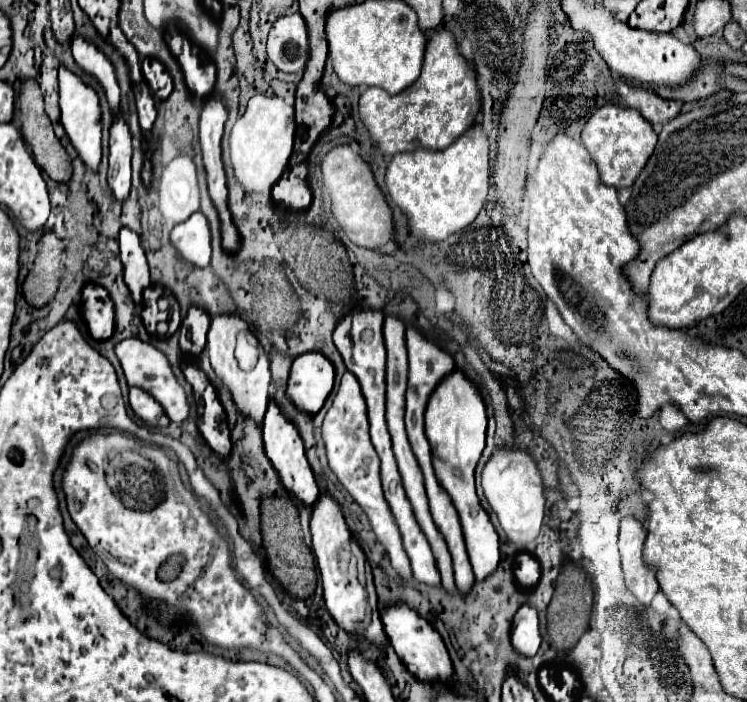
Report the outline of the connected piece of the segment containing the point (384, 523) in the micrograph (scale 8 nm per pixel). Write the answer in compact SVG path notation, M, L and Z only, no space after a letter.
M345 371L343 379L341 379L341 385L339 385L339 391L337 391L337 395L333 399L333 405L325 415L323 441L325 441L325 449L327 449L327 457L329 457L329 467L339 477L341 485L363 507L363 511L369 517L369 523L371 523L377 539L387 549L395 571L403 579L411 579L413 573L411 573L411 567L409 567L409 557L405 555L397 523L393 519L393 513L391 513L385 497L383 497L381 479L379 479L379 457L377 457L377 451L373 449L371 439L369 439L369 423L367 423L365 399L363 399L361 387L357 383L357 377L353 373L349 373L349 371Z

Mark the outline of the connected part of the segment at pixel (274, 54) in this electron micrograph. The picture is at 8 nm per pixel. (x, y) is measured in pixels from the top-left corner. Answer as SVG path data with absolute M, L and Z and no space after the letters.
M299 13L279 17L267 39L267 55L279 71L301 73L309 59L307 25Z

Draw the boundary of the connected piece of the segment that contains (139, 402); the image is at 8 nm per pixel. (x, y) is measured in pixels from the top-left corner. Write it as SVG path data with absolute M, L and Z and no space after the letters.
M131 387L129 389L129 405L147 423L157 425L157 427L169 425L169 417L165 415L163 407L147 391L143 391L139 387Z

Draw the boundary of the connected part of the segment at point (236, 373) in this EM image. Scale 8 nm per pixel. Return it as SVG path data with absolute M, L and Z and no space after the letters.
M219 313L215 317L211 317L211 327L207 331L207 349L209 349L209 359L211 365L215 369L215 373L221 377L221 381L225 383L225 387L229 389L229 393L233 395L233 401L237 405L237 409L255 419L257 423L263 421L263 415L267 411L267 403L269 403L269 381L271 381L271 373L269 373L269 357L267 351L261 349L257 363L243 371L235 359L235 337L239 331L247 329L247 323L239 317L239 315L231 315L231 313Z

